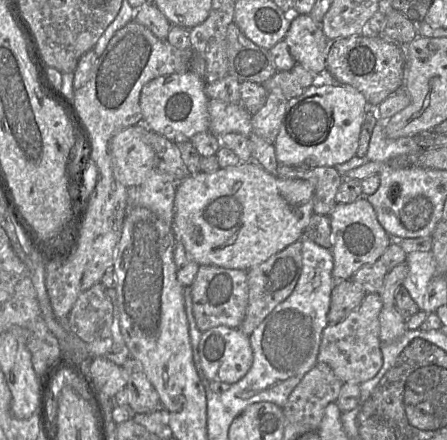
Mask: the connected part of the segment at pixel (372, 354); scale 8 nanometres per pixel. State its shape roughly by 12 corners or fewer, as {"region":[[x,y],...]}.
{"region":[[378,293],[323,331],[317,362],[343,383],[383,365]]}

